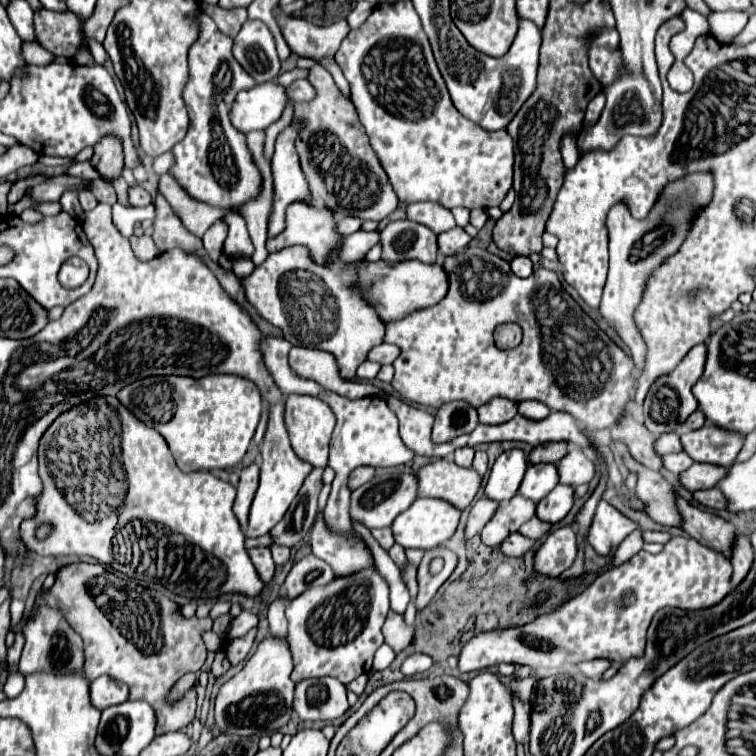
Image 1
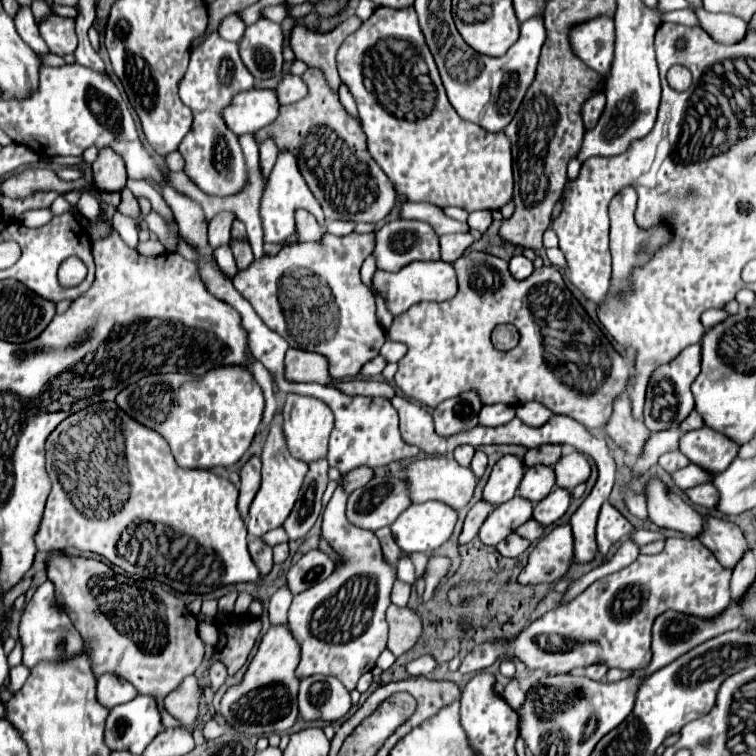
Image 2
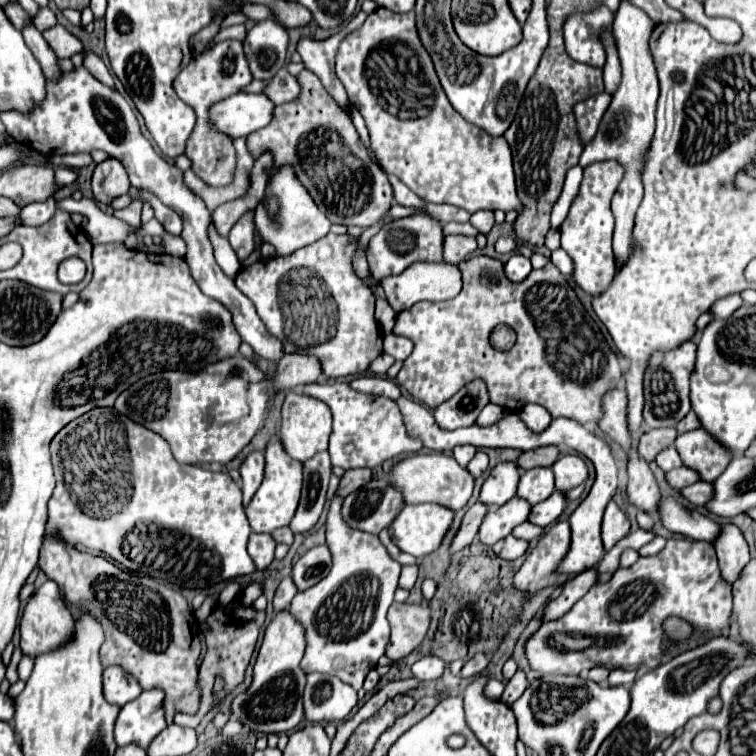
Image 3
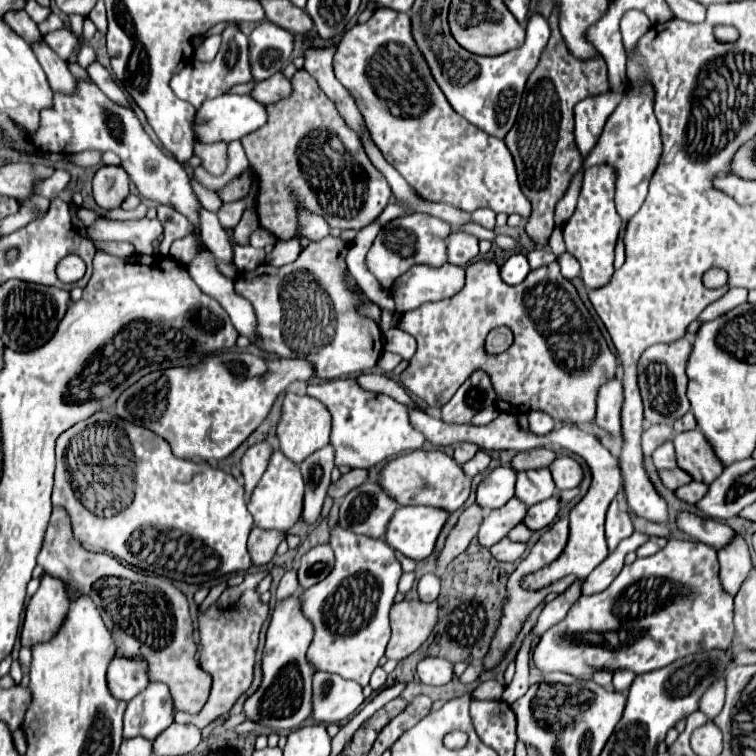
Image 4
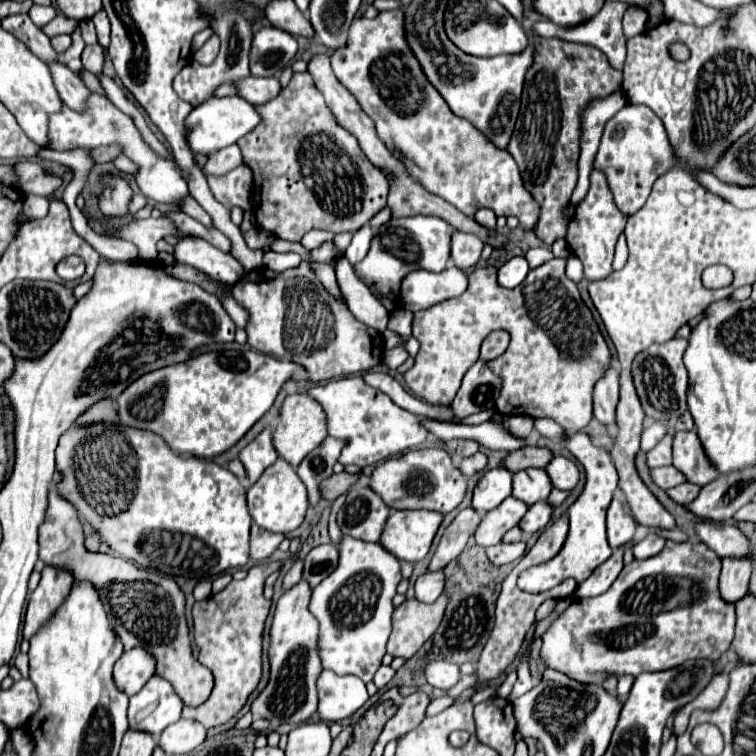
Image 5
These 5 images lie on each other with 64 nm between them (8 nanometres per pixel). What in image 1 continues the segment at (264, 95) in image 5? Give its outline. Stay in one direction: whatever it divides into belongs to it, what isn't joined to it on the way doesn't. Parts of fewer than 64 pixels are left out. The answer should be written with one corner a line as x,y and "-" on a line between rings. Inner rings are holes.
294,80
288,86
288,98
298,102
310,102
316,98
316,88
308,80

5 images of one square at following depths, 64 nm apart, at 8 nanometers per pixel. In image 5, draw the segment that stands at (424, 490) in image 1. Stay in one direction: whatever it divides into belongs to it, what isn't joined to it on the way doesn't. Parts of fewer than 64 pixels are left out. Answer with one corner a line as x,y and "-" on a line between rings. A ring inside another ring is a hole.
442,448
410,450
406,454
388,458
372,472
370,484
372,490
376,490
382,500
386,500
386,504
392,504
392,508
398,510
426,508
448,514
458,508
466,496
466,478
464,474
460,474
448,452

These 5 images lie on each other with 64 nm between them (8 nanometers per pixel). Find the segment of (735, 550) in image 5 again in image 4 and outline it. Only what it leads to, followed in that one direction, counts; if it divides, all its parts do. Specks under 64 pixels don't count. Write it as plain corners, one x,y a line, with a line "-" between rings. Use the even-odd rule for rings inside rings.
684,510
676,514
676,528
694,540
714,546
716,550
728,544
728,540
734,536
734,530
728,528
728,524
712,520
712,518
702,518

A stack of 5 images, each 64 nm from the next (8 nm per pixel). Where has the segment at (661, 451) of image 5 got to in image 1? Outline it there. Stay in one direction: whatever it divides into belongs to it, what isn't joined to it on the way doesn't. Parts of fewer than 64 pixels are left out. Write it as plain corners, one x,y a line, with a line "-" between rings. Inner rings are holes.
686,452
666,454
666,456
662,456
662,460
664,460
664,468
674,472
674,474
682,474
684,470
688,470
694,464
694,460

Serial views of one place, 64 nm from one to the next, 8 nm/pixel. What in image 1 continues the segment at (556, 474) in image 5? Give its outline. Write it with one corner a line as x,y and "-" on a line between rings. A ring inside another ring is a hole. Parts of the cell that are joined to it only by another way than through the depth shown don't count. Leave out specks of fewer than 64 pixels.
574,448
570,450
560,462
558,462
558,474
560,474
560,482
568,484
572,488
580,486
580,484
588,484
594,474
596,474
596,466
594,462
584,454
584,450

